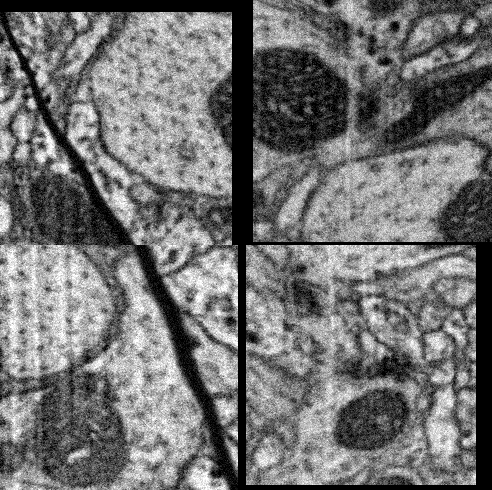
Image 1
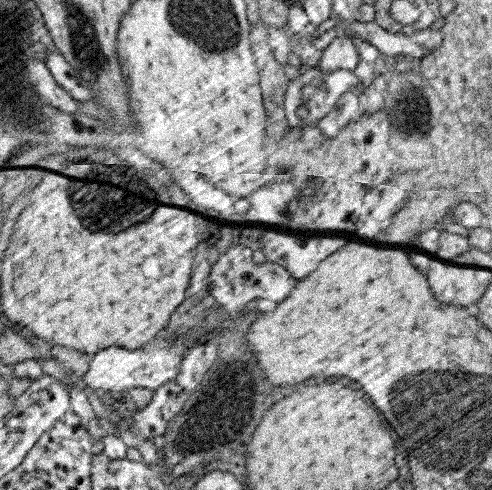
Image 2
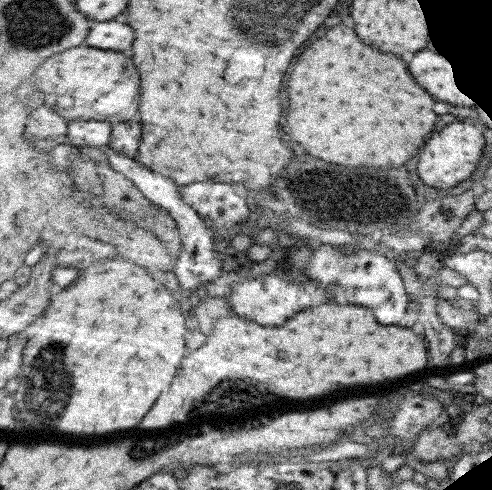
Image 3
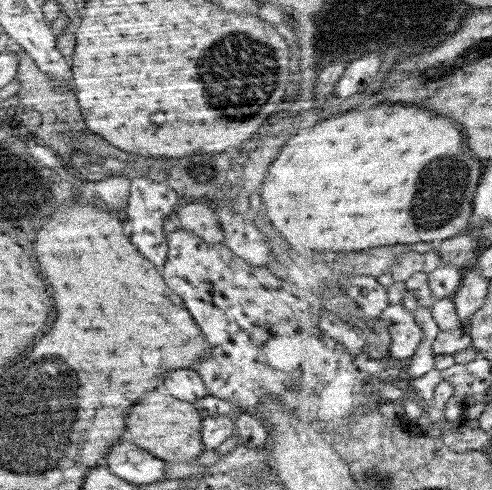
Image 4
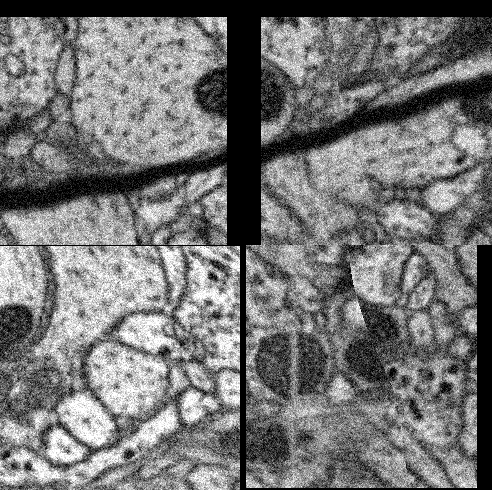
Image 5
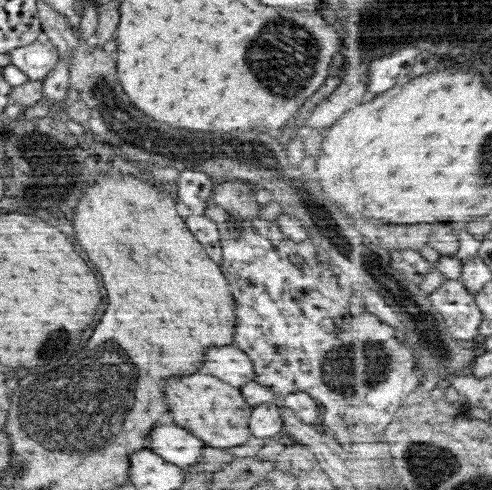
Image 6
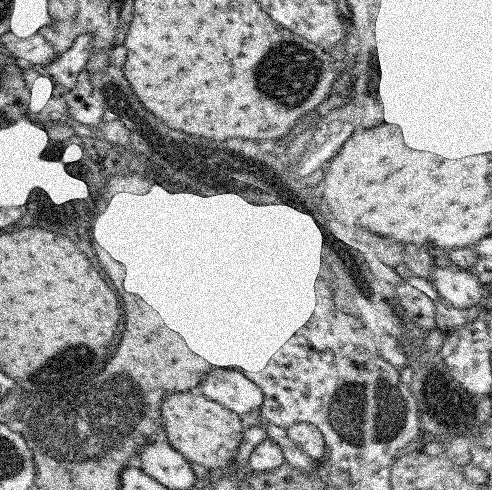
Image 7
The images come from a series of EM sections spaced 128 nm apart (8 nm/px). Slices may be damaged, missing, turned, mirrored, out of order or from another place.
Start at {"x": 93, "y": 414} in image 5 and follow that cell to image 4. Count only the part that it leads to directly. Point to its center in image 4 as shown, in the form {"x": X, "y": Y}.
{"x": 129, "y": 463}

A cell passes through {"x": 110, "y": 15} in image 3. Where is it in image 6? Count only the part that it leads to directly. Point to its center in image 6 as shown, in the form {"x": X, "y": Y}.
{"x": 153, "y": 477}

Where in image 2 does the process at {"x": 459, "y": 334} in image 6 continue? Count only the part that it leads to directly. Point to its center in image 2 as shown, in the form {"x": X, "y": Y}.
{"x": 342, "y": 51}

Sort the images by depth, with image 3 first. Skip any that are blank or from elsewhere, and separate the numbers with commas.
3, 1, 2, 4, 6, 7, 5

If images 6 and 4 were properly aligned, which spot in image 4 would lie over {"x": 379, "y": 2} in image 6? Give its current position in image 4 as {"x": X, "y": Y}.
{"x": 334, "y": 21}

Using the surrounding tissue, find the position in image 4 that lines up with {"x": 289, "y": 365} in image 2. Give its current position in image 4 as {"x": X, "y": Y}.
{"x": 67, "y": 258}

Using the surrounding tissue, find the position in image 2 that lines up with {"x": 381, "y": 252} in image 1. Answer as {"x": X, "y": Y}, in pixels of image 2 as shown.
{"x": 244, "y": 98}

